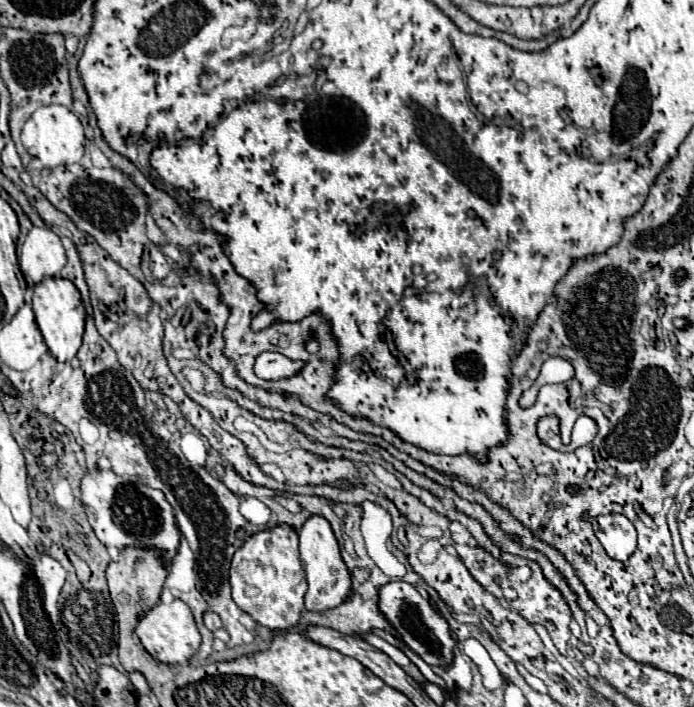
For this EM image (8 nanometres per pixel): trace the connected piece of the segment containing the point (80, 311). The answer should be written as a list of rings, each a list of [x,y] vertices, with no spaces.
[[[59,276],[45,278],[43,282],[39,282],[35,286],[33,312],[35,312],[35,322],[45,338],[49,352],[59,362],[71,360],[77,354],[77,350],[81,348],[81,340],[83,340],[83,332],[85,332],[85,318],[87,318],[85,306],[81,302],[81,292],[77,290],[77,286],[71,280],[65,280]]]

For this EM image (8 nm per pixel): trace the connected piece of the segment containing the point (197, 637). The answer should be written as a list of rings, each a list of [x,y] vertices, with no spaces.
[[[175,598],[169,604],[159,600],[155,606],[145,610],[141,614],[137,626],[135,626],[135,634],[139,636],[139,640],[145,646],[145,650],[155,660],[165,662],[165,664],[187,664],[189,658],[199,650],[199,644],[201,644],[201,634],[195,628],[193,614],[187,608],[187,604],[181,602],[179,598]]]

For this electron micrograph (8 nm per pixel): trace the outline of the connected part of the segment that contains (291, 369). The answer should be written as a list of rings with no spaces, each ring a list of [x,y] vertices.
[[[261,352],[255,360],[255,374],[263,380],[279,380],[299,372],[303,362],[293,362],[279,352]]]

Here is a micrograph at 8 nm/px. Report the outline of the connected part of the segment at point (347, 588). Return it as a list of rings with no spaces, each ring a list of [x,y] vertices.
[[[311,514],[305,524],[299,528],[299,550],[301,560],[305,564],[305,574],[309,582],[309,590],[305,594],[305,608],[307,610],[327,610],[339,606],[351,594],[351,576],[341,560],[339,542],[333,534],[333,528],[325,516]]]

